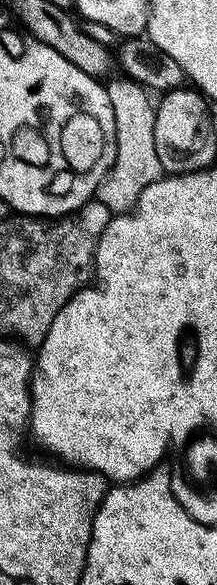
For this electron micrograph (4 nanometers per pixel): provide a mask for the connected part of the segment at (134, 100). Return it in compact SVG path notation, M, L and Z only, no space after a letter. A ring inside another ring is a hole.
M113 78L113 83L107 84L110 109L114 109L116 156L112 167L100 182L95 198L114 213L127 213L136 206L142 189L146 189L155 179L161 178L162 170L154 147L156 107L153 101L151 103L148 100L149 92L130 78L119 78Z

